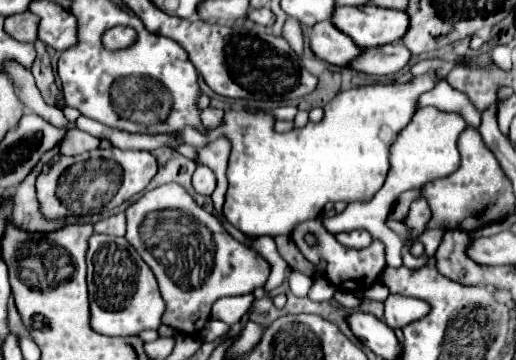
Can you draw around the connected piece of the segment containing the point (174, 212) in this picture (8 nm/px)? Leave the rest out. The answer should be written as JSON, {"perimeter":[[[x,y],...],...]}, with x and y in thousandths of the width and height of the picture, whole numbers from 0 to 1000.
{"perimeter":[[[318,511],[283,533],[244,578],[244,606],[244,667],[298,756],[322,839],[314,900],[357,933],[384,939],[422,828],[488,817],[492,800],[516,789],[523,761],[519,728],[488,689],[453,667],[422,606],[384,572],[349,511]]]}

